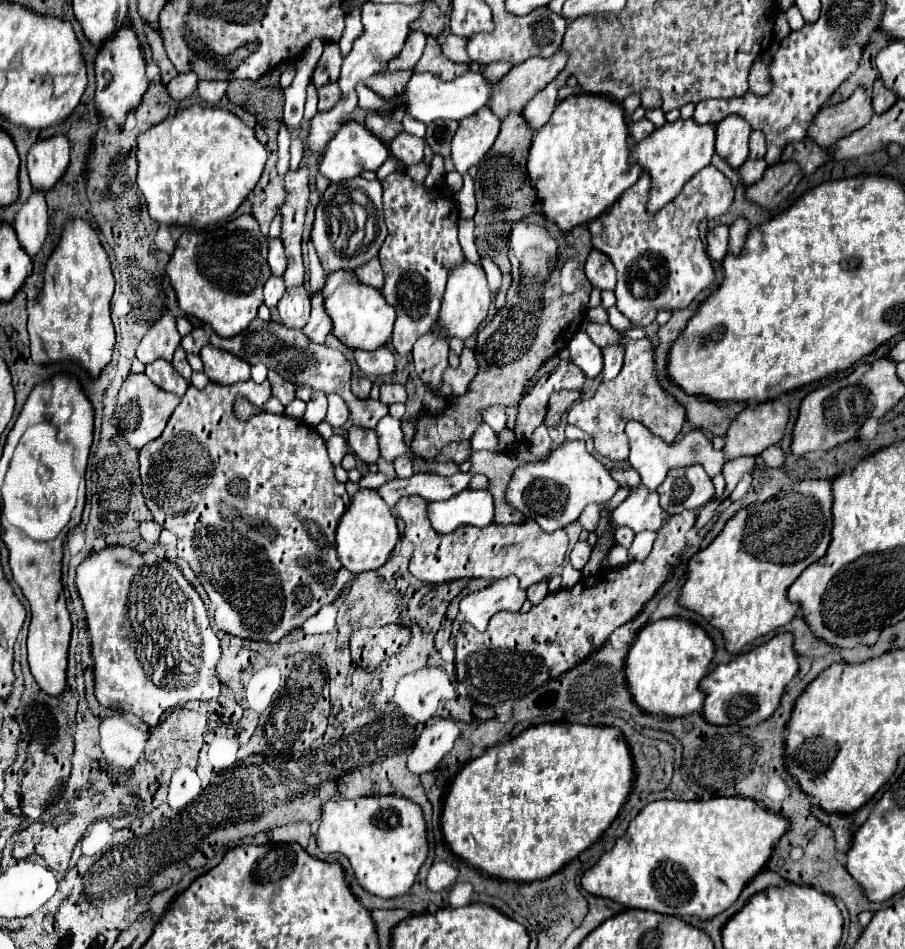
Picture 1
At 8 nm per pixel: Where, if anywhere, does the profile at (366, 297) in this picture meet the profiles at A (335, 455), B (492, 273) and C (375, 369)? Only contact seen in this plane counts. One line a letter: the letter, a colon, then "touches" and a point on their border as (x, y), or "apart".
A: apart
B: apart
C: touches (371, 350)

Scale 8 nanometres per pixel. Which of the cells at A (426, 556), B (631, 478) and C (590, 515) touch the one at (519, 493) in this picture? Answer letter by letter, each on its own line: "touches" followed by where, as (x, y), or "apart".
A: touches (535, 522)
B: touches (614, 478)
C: touches (587, 506)

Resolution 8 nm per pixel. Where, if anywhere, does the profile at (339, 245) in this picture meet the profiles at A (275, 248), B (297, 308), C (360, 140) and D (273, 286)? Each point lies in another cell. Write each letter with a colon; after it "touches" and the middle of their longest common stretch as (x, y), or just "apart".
A: apart
B: apart
C: touches (344, 179)
D: apart

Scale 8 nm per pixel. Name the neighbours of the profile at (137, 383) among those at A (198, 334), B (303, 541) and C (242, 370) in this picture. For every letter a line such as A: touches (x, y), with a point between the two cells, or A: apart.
A: apart
B: touches (163, 428)
C: apart

